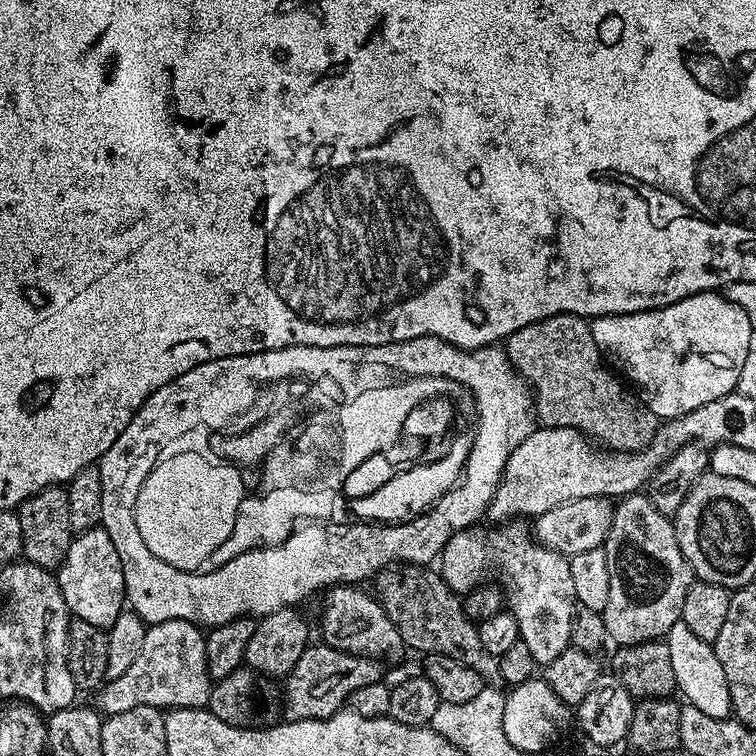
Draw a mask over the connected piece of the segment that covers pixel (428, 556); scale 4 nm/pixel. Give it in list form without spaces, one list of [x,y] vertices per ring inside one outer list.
[[[423,336],[407,340],[401,344],[387,344],[381,348],[366,348],[361,350],[358,346],[330,346],[329,348],[315,348],[304,346],[304,373],[331,373],[342,364],[352,364],[362,356],[363,360],[382,364],[386,368],[393,368],[405,377],[413,376],[441,376],[446,380],[455,382],[461,389],[472,391],[472,400],[476,403],[476,420],[474,416],[474,431],[472,432],[472,449],[468,451],[468,457],[464,462],[464,470],[460,474],[455,486],[442,498],[438,498],[428,511],[421,516],[415,516],[407,522],[356,522],[347,528],[344,524],[317,523],[315,526],[300,526],[296,531],[289,532],[284,537],[282,546],[270,548],[255,548],[246,554],[238,554],[238,558],[230,558],[217,568],[209,567],[207,570],[187,572],[175,569],[167,562],[162,562],[142,542],[138,534],[135,521],[135,498],[145,478],[150,474],[158,460],[165,455],[164,443],[168,436],[176,431],[184,432],[195,424],[203,422],[207,416],[212,416],[219,406],[220,392],[216,388],[232,388],[228,392],[228,408],[234,414],[240,414],[246,407],[240,404],[244,396],[252,396],[253,387],[260,380],[260,352],[242,354],[244,360],[233,360],[231,356],[218,358],[210,362],[202,362],[186,374],[166,382],[150,398],[146,398],[144,405],[130,418],[126,430],[114,438],[114,446],[106,450],[106,454],[98,461],[100,481],[102,482],[102,514],[99,527],[110,534],[114,547],[118,549],[118,559],[122,562],[122,578],[124,579],[124,599],[127,607],[139,614],[145,624],[157,624],[158,622],[170,622],[171,620],[185,620],[205,629],[216,628],[222,622],[230,622],[239,616],[251,616],[259,618],[270,614],[274,610],[290,608],[299,605],[299,600],[307,598],[311,592],[327,589],[329,586],[356,586],[367,578],[375,577],[376,573],[392,564],[417,564],[431,565],[439,557],[440,551],[462,530],[473,527],[479,516],[487,513],[496,488],[500,484],[500,478],[504,473],[506,462],[522,442],[537,427],[538,421],[534,415],[534,396],[523,376],[513,368],[508,361],[507,351],[500,346],[489,346],[472,351],[456,348],[452,344],[446,344],[436,336]]]

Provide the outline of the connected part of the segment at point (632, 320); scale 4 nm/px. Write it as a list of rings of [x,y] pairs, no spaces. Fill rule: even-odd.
[[[719,291],[699,292],[649,312],[598,316],[591,321],[591,325],[592,337],[601,356],[631,385],[660,422],[677,420],[682,414],[690,414],[690,410],[698,410],[698,406],[706,406],[706,402],[714,402],[735,392],[746,354],[754,346],[750,318],[746,318],[746,313]]]

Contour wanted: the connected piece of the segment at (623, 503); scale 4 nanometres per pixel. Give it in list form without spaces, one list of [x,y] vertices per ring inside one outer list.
[[[646,494],[625,496],[613,507],[612,525],[602,545],[610,570],[610,598],[606,598],[604,621],[608,640],[616,646],[641,644],[667,637],[670,626],[680,620],[686,590],[694,583],[692,567],[676,541],[676,525],[650,502]]]

